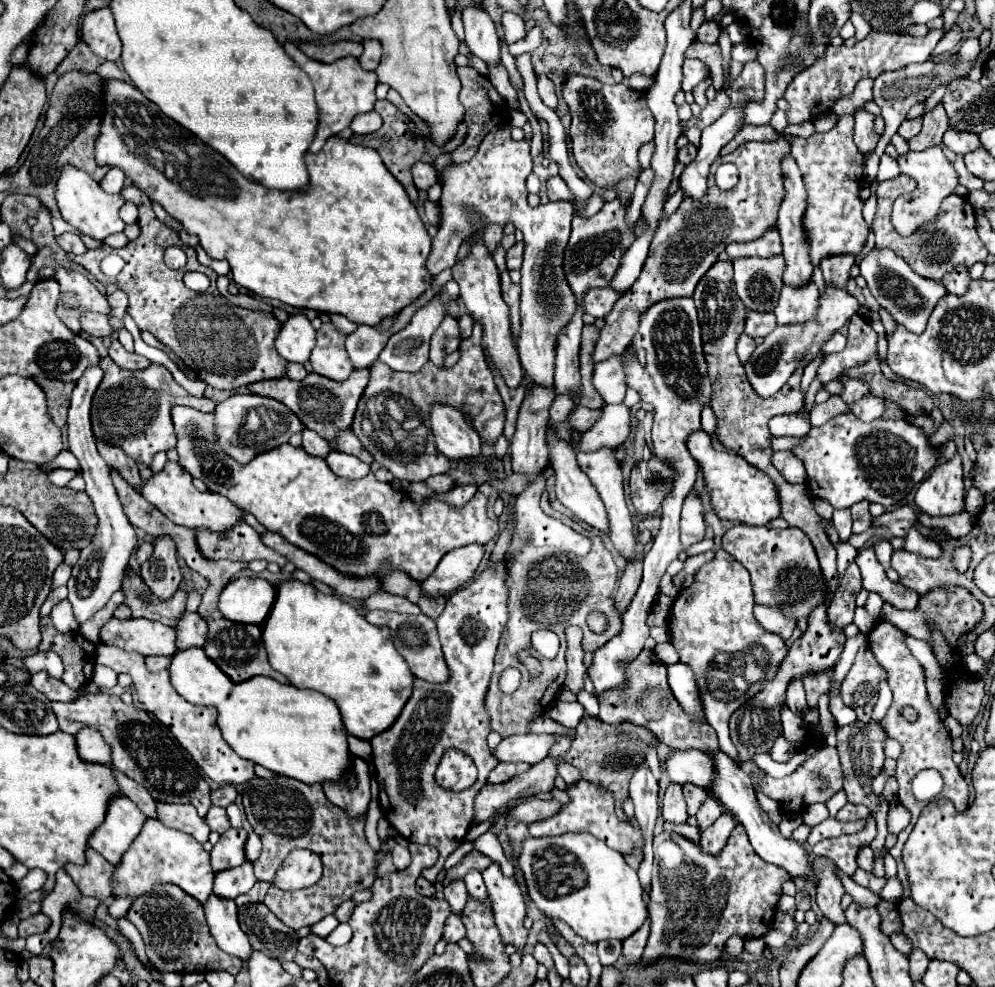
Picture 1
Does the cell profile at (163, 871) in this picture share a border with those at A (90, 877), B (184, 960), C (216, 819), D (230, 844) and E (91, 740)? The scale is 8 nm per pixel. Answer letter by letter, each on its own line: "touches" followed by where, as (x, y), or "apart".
A: touches (110, 882)
B: touches (171, 884)
C: apart
D: touches (210, 862)
E: apart

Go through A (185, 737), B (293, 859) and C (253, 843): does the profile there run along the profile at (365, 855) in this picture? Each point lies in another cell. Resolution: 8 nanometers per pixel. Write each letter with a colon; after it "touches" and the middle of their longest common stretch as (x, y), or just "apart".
A: touches (247, 781)
B: touches (285, 859)
C: touches (260, 842)

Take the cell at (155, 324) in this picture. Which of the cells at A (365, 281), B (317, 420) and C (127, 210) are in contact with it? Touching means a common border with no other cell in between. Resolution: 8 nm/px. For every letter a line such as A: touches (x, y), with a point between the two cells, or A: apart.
A: touches (141, 190)
B: touches (266, 379)
C: touches (135, 206)

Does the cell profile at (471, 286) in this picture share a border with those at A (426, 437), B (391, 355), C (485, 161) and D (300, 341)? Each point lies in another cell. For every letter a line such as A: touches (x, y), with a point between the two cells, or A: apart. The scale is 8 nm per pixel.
A: touches (482, 335)
B: touches (458, 285)
C: touches (520, 362)
D: apart

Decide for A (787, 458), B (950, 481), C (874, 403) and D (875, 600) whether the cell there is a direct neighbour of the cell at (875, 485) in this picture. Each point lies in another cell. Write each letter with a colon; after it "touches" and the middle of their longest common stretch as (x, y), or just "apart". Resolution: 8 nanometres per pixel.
A: touches (803, 464)
B: touches (928, 474)
C: touches (861, 419)
D: apart

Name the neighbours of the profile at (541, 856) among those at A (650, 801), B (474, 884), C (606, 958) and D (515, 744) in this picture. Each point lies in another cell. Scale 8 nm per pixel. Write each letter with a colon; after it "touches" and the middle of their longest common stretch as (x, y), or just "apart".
A: touches (638, 880)
B: apart
C: touches (610, 938)
D: apart

